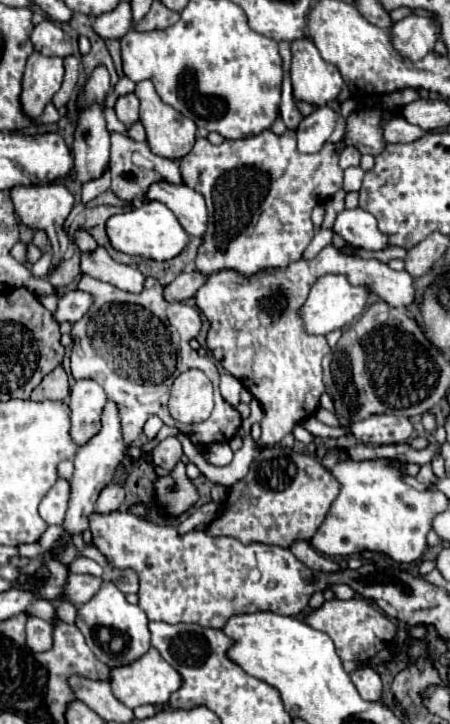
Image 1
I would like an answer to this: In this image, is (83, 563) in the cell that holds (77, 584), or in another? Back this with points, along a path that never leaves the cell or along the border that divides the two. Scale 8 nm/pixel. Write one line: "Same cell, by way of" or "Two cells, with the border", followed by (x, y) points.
Two cells, with the border (69, 572), (90, 575), (95, 577), (102, 577)

